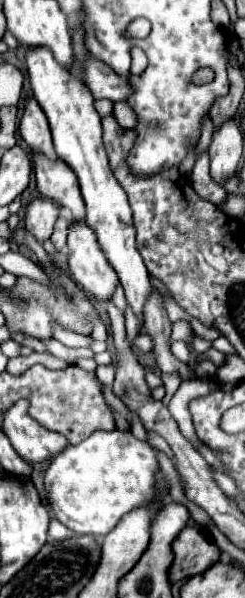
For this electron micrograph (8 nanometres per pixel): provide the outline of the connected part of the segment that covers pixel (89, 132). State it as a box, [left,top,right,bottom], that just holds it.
[27,49,149,319]

